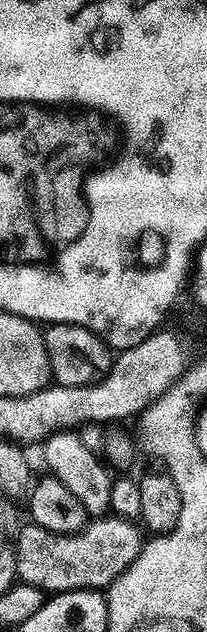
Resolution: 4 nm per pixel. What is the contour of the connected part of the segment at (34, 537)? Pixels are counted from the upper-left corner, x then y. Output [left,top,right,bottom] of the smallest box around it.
[16,515,142,595]

